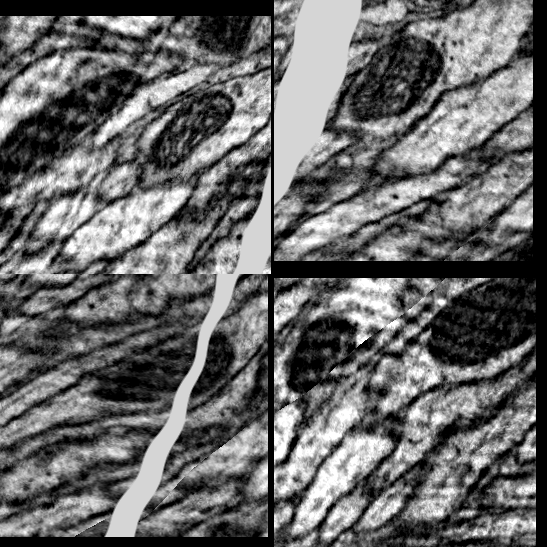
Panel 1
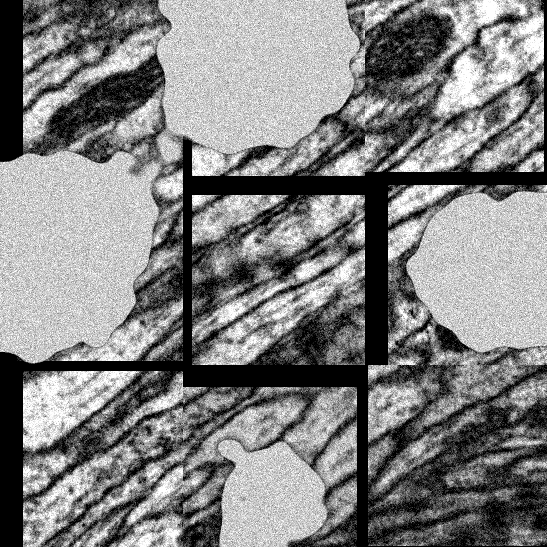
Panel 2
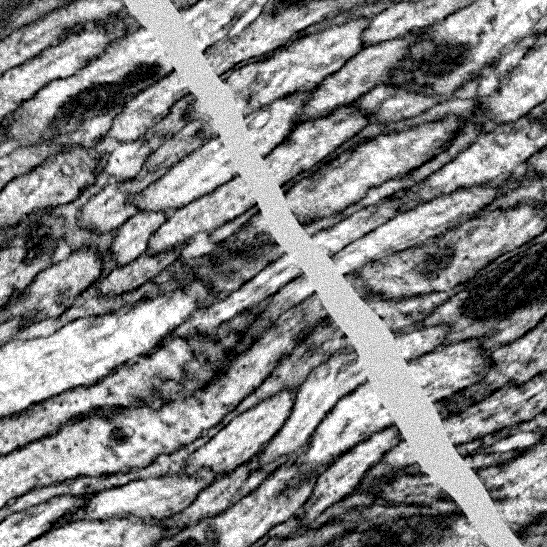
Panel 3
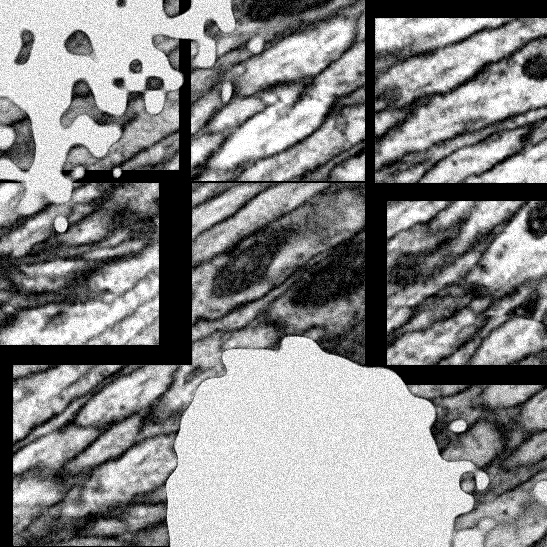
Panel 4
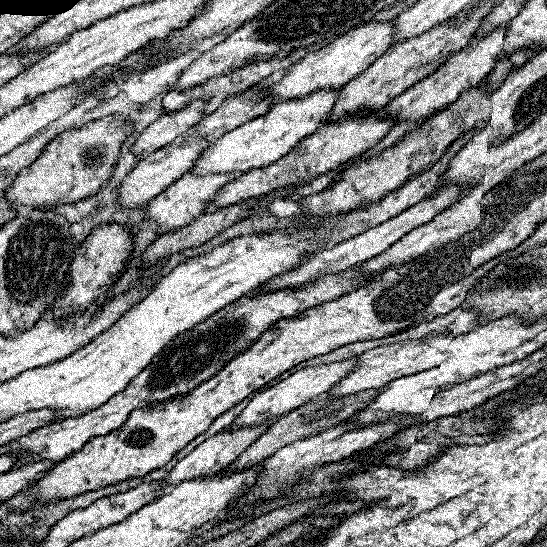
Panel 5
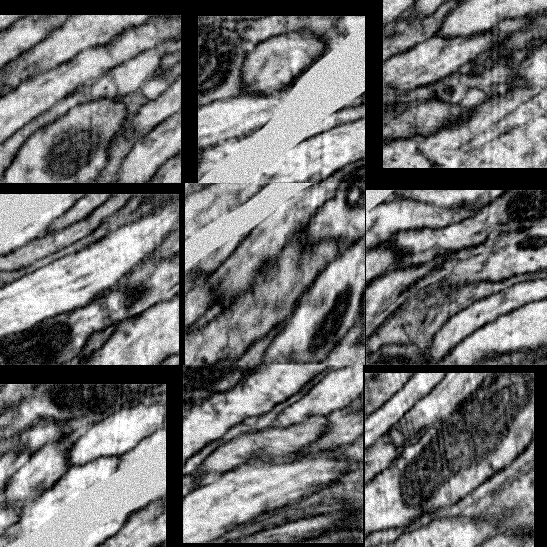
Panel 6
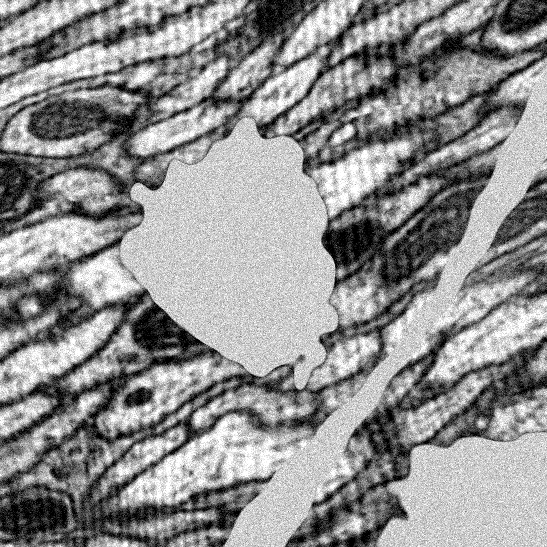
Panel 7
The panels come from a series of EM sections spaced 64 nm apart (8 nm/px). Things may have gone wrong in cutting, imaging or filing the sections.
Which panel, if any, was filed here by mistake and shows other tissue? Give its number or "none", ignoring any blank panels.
none

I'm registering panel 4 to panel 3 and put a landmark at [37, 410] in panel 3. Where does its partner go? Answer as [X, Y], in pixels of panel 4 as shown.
[454, 52]

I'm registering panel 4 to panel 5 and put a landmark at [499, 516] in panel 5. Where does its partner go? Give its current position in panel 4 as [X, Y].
[116, 338]

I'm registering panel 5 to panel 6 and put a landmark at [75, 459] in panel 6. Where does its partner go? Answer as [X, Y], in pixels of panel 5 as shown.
[294, 88]

